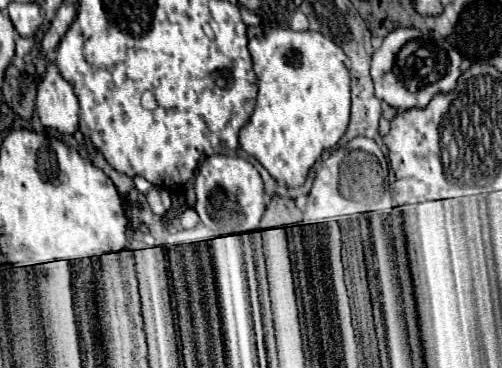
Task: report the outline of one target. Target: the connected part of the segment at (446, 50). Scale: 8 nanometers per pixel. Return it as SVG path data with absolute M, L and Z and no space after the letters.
M396 28L384 38L382 46L372 56L370 74L374 94L396 110L424 108L434 94L456 88L460 60L460 54L446 40L436 40L432 34L426 36L416 28Z

